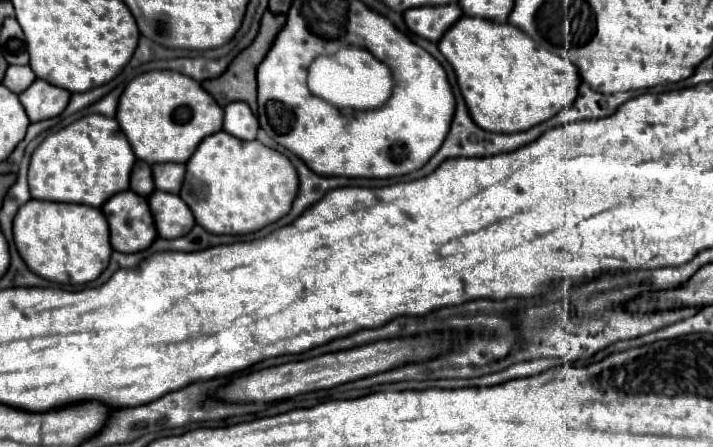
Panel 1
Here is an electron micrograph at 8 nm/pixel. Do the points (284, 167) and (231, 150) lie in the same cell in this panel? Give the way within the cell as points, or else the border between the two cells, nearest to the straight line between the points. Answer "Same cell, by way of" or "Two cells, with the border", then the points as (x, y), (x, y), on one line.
Same cell, by way of (259, 150)

